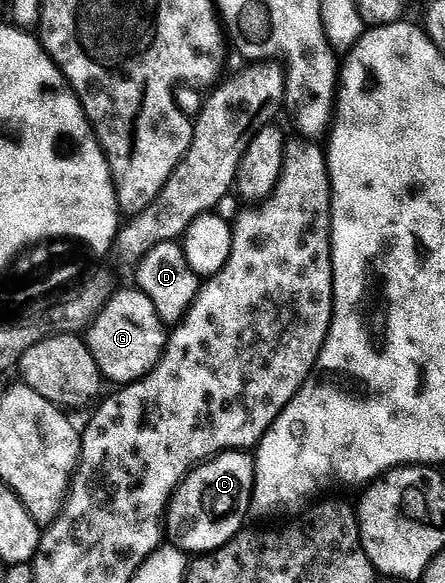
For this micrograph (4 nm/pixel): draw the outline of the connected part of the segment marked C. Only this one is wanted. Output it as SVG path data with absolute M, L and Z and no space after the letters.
M243 450L220 452L183 479L169 505L169 536L184 553L210 554L244 531L255 485L255 458Z

